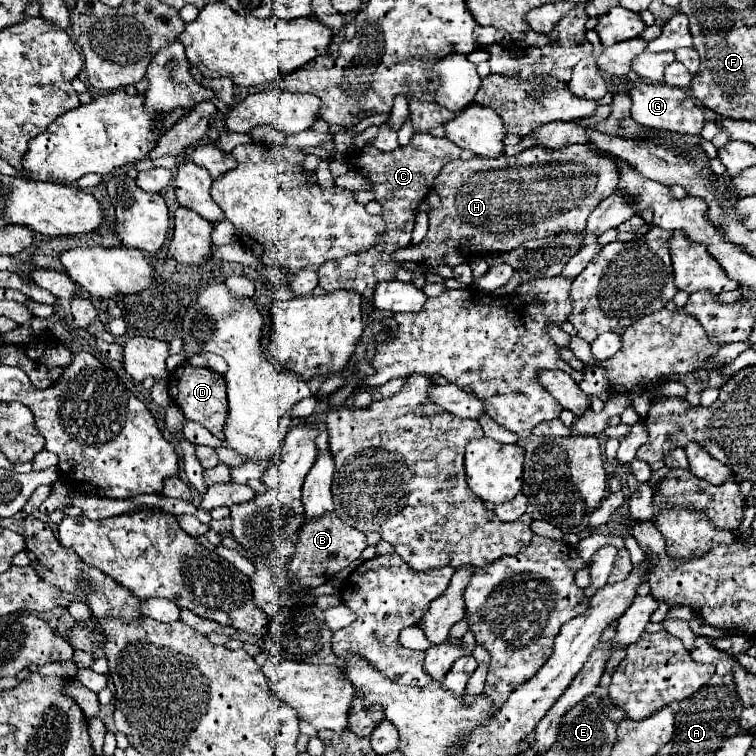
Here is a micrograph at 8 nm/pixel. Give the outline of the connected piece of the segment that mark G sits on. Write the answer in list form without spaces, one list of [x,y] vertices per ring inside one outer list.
[[[662,83],[636,85],[630,91],[632,119],[640,125],[654,127],[654,129],[666,129],[666,131],[674,131],[674,133],[682,133],[682,135],[700,135],[700,131],[704,127],[704,109],[696,107],[696,105],[690,105],[682,97],[690,97],[690,95],[682,89],[668,87],[668,85],[662,85]]]

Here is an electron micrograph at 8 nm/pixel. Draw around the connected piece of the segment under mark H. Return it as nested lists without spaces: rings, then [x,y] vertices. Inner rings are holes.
[[[570,145],[558,151],[544,151],[540,147],[526,149],[516,157],[498,157],[498,159],[480,159],[474,157],[470,161],[452,161],[444,165],[444,171],[438,175],[434,191],[440,195],[442,205],[430,211],[430,229],[418,247],[400,249],[394,259],[416,261],[422,265],[438,265],[444,263],[444,255],[450,247],[462,247],[466,243],[472,245],[472,251],[478,255],[484,253],[504,253],[520,247],[530,239],[542,239],[556,231],[568,231],[568,223],[572,223],[572,231],[582,231],[586,227],[588,215],[594,207],[612,195],[618,187],[620,165],[610,155],[596,153],[588,145]]]

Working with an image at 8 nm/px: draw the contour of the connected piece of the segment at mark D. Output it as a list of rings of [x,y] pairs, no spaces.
[[[182,363],[174,373],[176,375],[170,375],[170,379],[168,379],[168,389],[170,389],[172,401],[182,409],[186,419],[202,423],[212,435],[216,435],[220,439],[220,435],[224,435],[222,431],[224,431],[224,423],[228,419],[228,397],[226,397],[224,379],[216,371],[200,369],[190,363]]]

